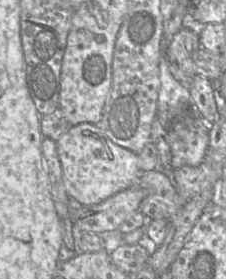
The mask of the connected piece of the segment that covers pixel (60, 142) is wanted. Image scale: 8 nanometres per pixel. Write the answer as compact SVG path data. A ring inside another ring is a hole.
M97 124L71 126L56 140L56 150L64 188L68 196L82 206L100 204L140 181L138 154L113 143Z

